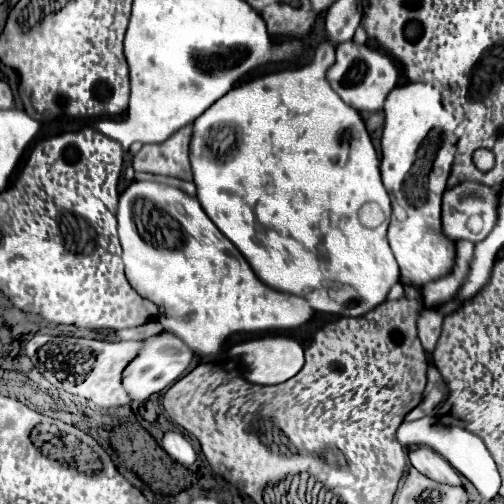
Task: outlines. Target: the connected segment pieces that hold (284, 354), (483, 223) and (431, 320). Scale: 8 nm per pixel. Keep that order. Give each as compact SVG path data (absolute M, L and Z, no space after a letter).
M273 333L262 335L262 338L254 338L254 340L232 346L232 352L228 352L228 354L242 362L242 366L244 366L242 372L244 372L246 380L250 380L254 384L264 384L264 386L280 384L280 382L292 378L304 366L302 346L293 337L286 334L279 334L278 336L274 336Z
M464 180L454 188L448 188L442 198L442 230L452 240L470 240L482 242L498 222L498 206L500 206L500 192L492 186Z
M422 310L417 319L418 338L424 346L426 352L432 352L432 348L436 346L436 340L440 338L442 332L442 322L444 322L444 314L436 312L436 310Z

